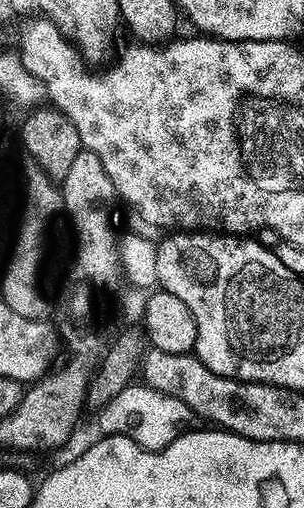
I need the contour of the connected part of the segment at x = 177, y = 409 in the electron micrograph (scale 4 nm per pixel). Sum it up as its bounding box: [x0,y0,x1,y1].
[96,382,195,452]

